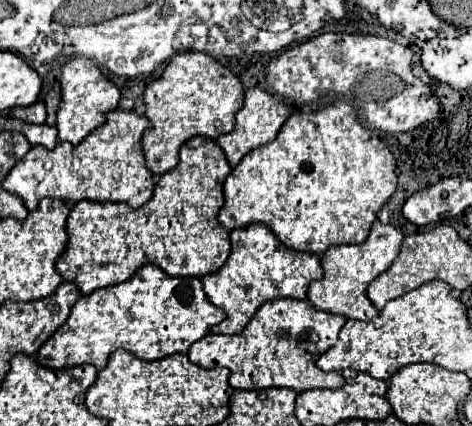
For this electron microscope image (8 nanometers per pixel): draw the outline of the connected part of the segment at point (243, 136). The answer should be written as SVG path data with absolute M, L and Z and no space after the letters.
M252 87L246 91L246 101L244 101L244 107L238 111L236 115L236 127L232 133L226 133L226 135L220 135L216 141L218 145L222 147L222 151L226 153L228 161L230 161L230 167L236 167L240 163L240 159L250 153L252 149L260 147L260 145L266 145L270 141L276 139L280 127L284 125L284 121L290 117L292 109L280 101L276 95L270 95L258 87Z

